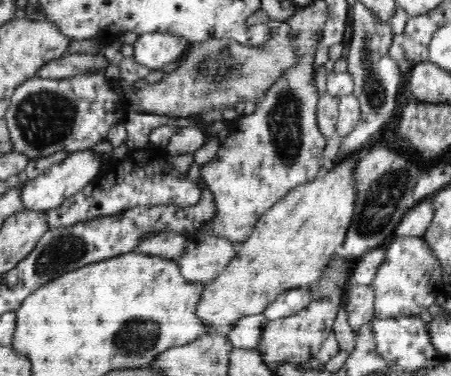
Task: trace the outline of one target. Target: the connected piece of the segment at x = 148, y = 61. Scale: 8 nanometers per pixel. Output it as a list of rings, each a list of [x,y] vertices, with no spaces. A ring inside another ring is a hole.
[[[172,33],[138,34],[133,43],[134,60],[150,70],[161,69],[167,63],[181,61],[189,43],[185,37]]]

